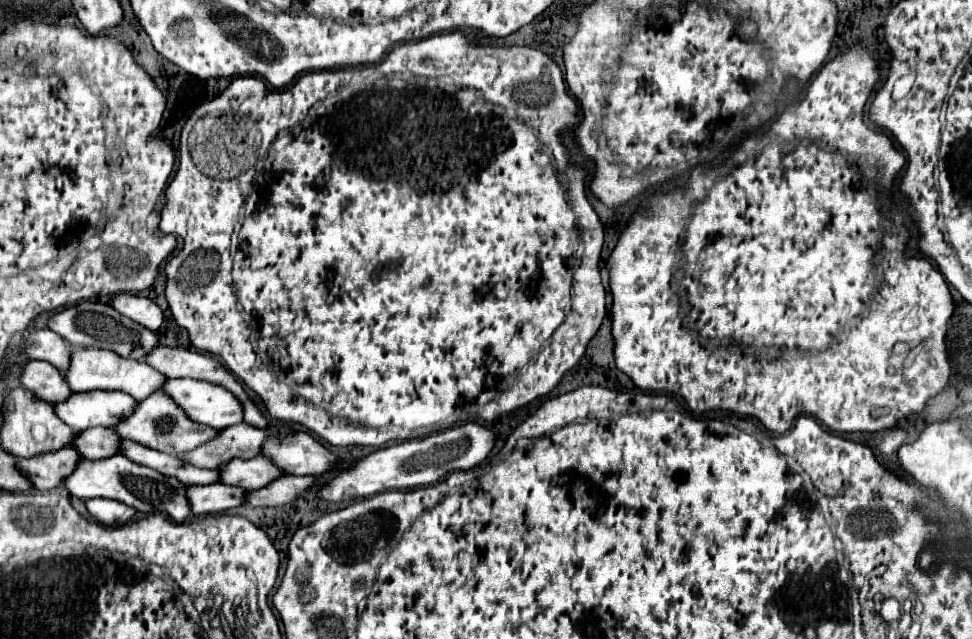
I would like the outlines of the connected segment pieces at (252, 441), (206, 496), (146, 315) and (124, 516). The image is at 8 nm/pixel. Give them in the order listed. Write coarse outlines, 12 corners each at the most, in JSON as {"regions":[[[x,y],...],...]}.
{"regions":[[[246,423],[218,431],[218,439],[178,455],[214,469],[232,457],[252,459],[274,431]],[[224,483],[186,485],[192,515],[244,503],[244,489]],[[114,295],[108,301],[138,325],[158,331],[160,307],[138,295]],[[114,499],[86,501],[88,513],[104,525],[122,525],[136,509]]]}

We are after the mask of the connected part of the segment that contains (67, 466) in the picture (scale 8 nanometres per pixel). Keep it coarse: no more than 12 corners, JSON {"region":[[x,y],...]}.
{"region":[[70,447],[56,455],[18,459],[38,491],[54,489],[80,455]]}

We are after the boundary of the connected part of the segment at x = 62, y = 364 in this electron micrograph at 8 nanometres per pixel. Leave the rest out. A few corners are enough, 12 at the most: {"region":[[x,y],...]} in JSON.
{"region":[[50,329],[32,331],[22,353],[66,371],[70,349]]}

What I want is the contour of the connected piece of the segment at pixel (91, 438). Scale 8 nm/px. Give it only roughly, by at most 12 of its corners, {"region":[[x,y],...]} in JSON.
{"region":[[106,427],[78,431],[74,447],[84,459],[118,451],[118,435]]}

